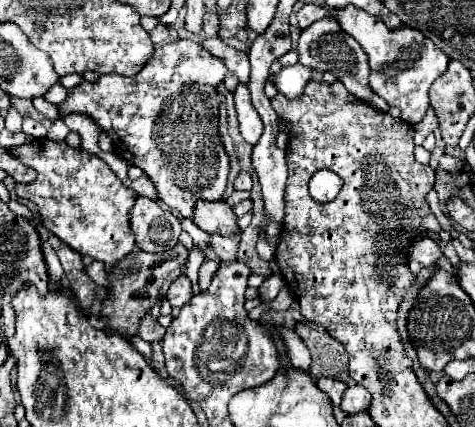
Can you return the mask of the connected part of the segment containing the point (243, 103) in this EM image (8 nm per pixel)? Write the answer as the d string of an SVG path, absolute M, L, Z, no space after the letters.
M239 84L233 98L235 98L235 108L239 114L239 126L241 126L241 134L243 134L245 142L257 144L261 134L263 134L263 122L261 122L261 116L253 110L247 86Z

